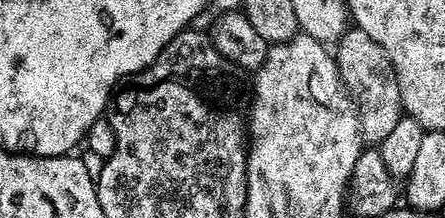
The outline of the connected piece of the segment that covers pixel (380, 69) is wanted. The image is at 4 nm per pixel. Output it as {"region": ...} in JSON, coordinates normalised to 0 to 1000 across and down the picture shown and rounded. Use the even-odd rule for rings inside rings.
{"region":[[[784,133],[753,206],[753,266],[766,376],[791,436],[802,482],[802,523],[811,532],[813,642],[829,665],[854,665],[861,628],[870,628],[870,610],[879,610],[879,592],[888,592],[888,573],[897,573],[906,541],[897,372],[870,243],[852,206],[843,206],[843,188],[825,170],[825,151]]]}

